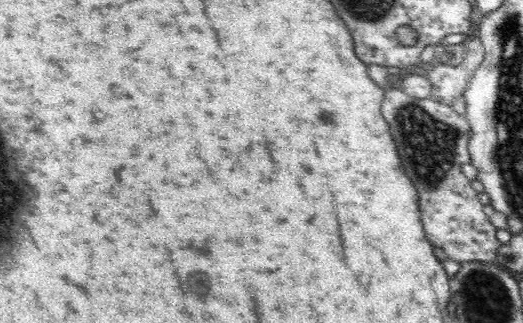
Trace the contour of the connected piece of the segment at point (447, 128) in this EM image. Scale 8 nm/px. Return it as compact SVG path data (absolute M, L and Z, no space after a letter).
M389 88L383 94L382 116L391 126L403 168L417 186L421 224L429 242L457 262L495 262L502 246L495 237L497 227L487 219L478 192L461 169L463 164L471 163L471 129L466 116L459 116L453 107L432 97L421 100L393 90Z

